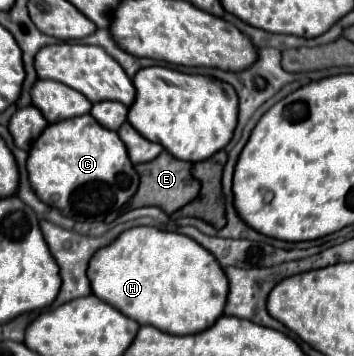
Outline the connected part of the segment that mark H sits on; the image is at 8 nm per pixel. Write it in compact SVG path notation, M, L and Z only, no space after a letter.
M132 227L120 233L116 241L98 249L88 263L88 279L92 293L114 305L126 317L138 321L140 325L152 325L164 333L172 335L192 335L208 329L224 313L224 303L228 295L228 279L210 253L186 235L172 231L160 231L156 227Z

